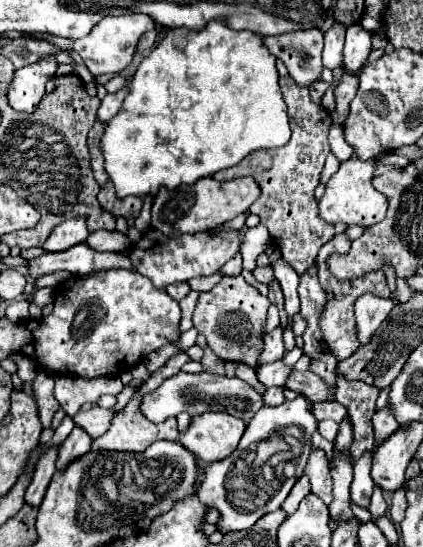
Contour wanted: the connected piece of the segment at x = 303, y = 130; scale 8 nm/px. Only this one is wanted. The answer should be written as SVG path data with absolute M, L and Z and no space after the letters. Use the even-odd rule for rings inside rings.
M289 75L281 77L279 85L281 85L283 99L287 103L287 109L289 109L291 141L279 149L263 151L263 157L269 157L269 161L267 159L251 161L251 155L247 155L243 163L229 167L227 171L217 171L213 179L231 181L239 177L253 177L255 181L259 181L261 195L249 207L249 213L261 219L261 223L269 229L273 243L279 247L283 259L299 275L303 275L303 271L307 271L307 267L315 263L319 247L325 245L333 237L333 225L319 217L317 201L313 197L313 191L319 185L319 175L323 171L325 159L329 155L327 135L331 127L331 117L321 105L317 105L311 99L309 87L299 87L297 83L293 83Z

